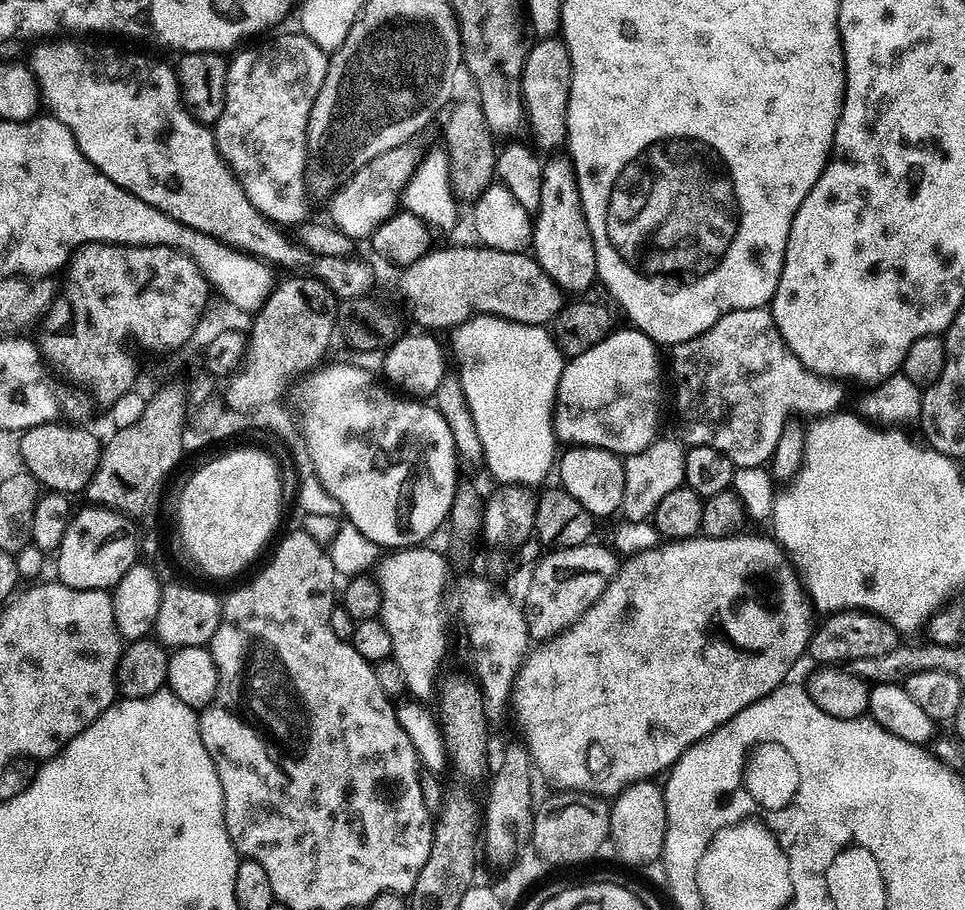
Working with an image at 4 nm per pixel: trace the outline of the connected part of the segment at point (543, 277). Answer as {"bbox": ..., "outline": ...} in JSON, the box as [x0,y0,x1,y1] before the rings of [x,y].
{"bbox":[400,246,566,330],"outline":[[[439,246],[430,250],[427,255],[415,260],[414,263],[407,265],[403,269],[404,272],[400,276],[400,288],[404,291],[405,296],[409,302],[412,303],[412,316],[421,324],[421,329],[436,330],[432,328],[445,328],[451,330],[458,327],[462,322],[466,322],[470,317],[477,314],[485,314],[487,316],[502,316],[507,320],[513,320],[519,324],[538,324],[541,326],[551,325],[552,321],[556,319],[556,315],[564,309],[566,303],[566,292],[563,288],[556,284],[554,278],[550,278],[550,274],[546,274],[546,270],[542,270],[542,266],[536,260],[535,255],[529,254],[527,251],[523,252],[507,252],[506,250],[498,250],[488,248],[485,246],[477,246],[478,248],[442,248]]]}

